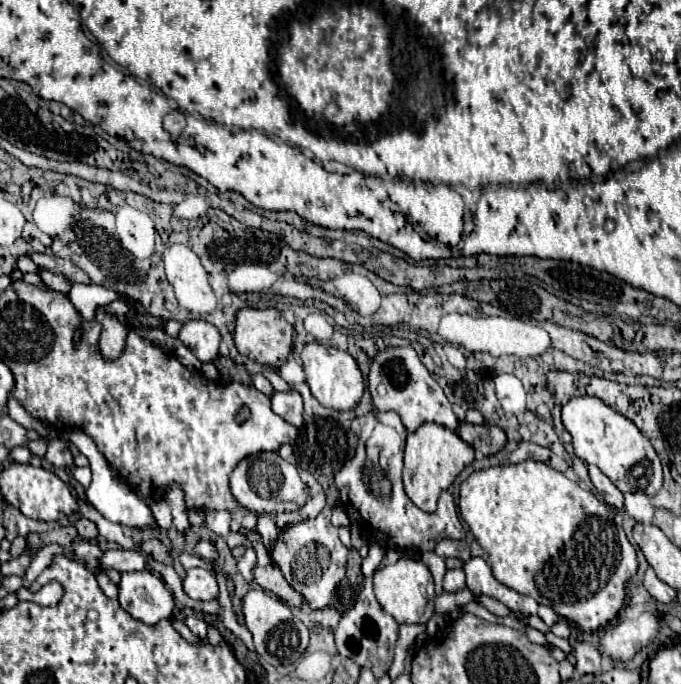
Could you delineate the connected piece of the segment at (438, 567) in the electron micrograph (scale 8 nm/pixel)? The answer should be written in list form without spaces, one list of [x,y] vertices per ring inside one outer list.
[[[424,552],[422,554],[422,562],[428,566],[432,578],[434,578],[434,584],[436,584],[436,594],[442,592],[442,578],[446,574],[446,564],[444,560],[436,554],[436,552]]]

